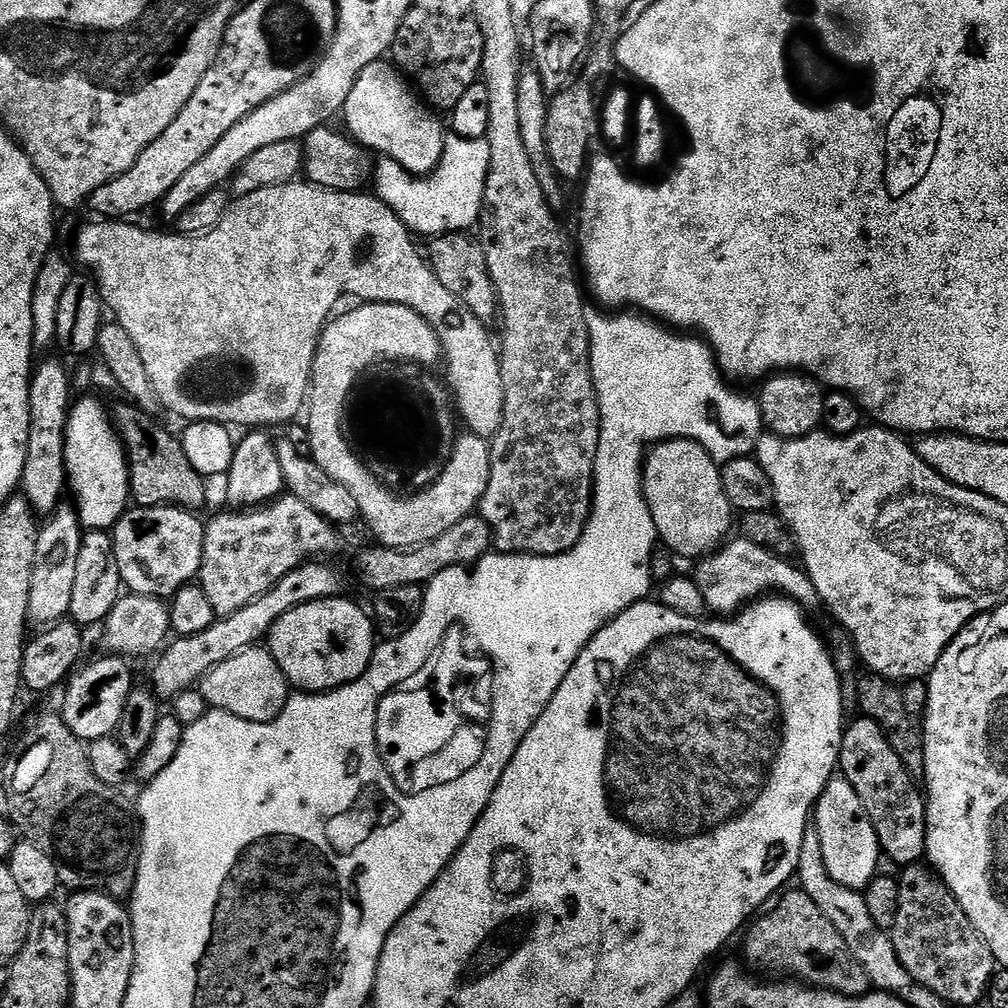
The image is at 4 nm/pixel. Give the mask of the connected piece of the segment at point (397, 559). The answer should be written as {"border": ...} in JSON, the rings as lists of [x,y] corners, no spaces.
{"border":[[[473,514],[450,526],[450,530],[434,538],[434,542],[426,542],[417,548],[371,547],[357,558],[356,576],[366,587],[372,588],[373,593],[378,593],[402,586],[426,586],[434,577],[442,574],[442,570],[476,564],[483,556],[489,555],[493,543],[488,523],[479,514]]]}

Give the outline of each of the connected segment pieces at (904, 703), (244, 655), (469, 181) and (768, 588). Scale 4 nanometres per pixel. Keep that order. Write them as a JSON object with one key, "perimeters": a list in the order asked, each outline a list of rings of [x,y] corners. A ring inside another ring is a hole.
{"perimeters":[[[[864,674],[860,680],[860,685],[856,688],[856,700],[860,703],[860,708],[865,717],[878,726],[888,735],[890,746],[894,746],[894,754],[902,758],[902,766],[913,778],[923,777],[924,774],[924,713],[928,711],[928,686],[923,679],[909,680],[907,682],[893,682],[885,680],[883,676],[875,674]]],[[[267,647],[247,648],[234,658],[214,666],[200,681],[198,690],[204,695],[209,709],[228,712],[232,716],[242,718],[246,722],[268,724],[282,714],[290,695],[290,685],[282,674],[278,662]]],[[[455,134],[449,135],[444,141],[444,153],[436,168],[419,178],[394,160],[384,158],[380,162],[374,168],[375,195],[379,196],[383,204],[390,206],[390,210],[394,210],[409,232],[417,237],[431,238],[444,236],[447,232],[467,233],[479,225],[486,178],[490,170],[488,139],[471,140]]],[[[732,538],[715,552],[709,552],[695,565],[694,579],[698,590],[702,590],[705,609],[720,618],[731,617],[749,602],[755,602],[765,594],[779,593],[781,597],[795,601],[805,610],[817,607],[820,596],[814,590],[814,582],[810,582],[803,567],[796,565],[795,568],[788,563],[792,562],[774,552],[762,550],[762,546],[754,546],[754,542]]]]}

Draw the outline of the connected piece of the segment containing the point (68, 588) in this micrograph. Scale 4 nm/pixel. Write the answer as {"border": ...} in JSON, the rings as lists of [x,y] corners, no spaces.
{"border":[[[71,503],[60,507],[38,528],[38,554],[34,558],[34,574],[30,577],[30,610],[28,619],[36,626],[51,626],[68,616],[70,597],[74,591],[74,577],[78,570],[78,550],[82,550],[85,529]]]}

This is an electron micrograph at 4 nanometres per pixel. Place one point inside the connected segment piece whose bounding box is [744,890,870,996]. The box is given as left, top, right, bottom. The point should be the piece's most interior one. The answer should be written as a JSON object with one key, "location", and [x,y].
{"location":[795,938]}

